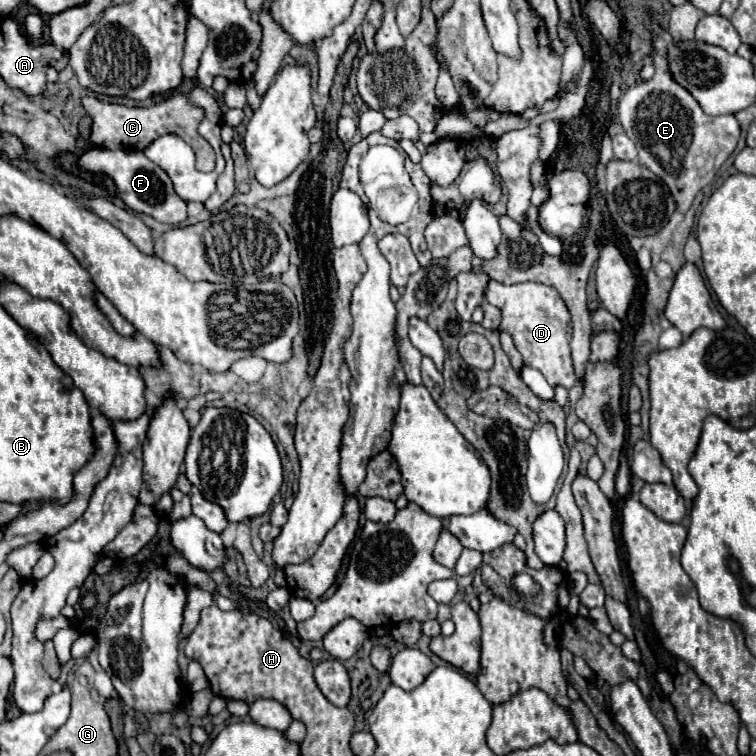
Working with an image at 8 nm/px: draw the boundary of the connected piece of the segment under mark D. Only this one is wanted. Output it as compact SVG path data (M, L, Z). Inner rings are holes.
M492 279L486 289L486 301L502 311L502 323L498 329L512 335L514 345L524 359L524 365L538 369L552 387L562 385L566 389L572 389L572 385L576 383L570 359L572 323L570 311L566 309L566 303L564 299L560 299L558 291L532 281L504 285Z

